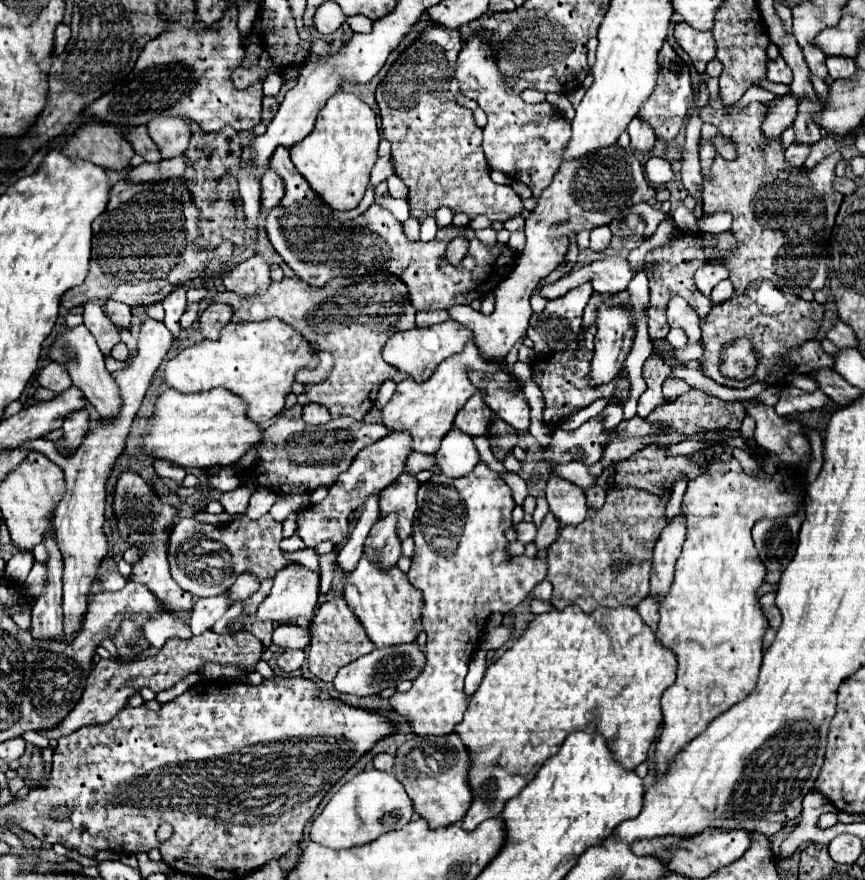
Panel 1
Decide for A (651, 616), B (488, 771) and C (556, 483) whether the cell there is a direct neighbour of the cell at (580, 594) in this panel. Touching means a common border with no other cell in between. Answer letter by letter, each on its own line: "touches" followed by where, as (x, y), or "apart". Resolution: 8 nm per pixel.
A: touches (640, 602)
B: touches (593, 611)
C: touches (578, 523)

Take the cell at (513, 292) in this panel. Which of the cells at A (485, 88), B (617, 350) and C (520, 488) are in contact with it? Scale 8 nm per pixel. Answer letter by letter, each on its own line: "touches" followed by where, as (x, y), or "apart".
A: touches (551, 180)
B: apart
C: apart

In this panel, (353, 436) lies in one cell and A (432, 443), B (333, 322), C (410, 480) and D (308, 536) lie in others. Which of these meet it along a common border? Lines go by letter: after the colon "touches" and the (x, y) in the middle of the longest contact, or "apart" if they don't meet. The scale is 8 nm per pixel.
A: touches (385, 426)
B: touches (348, 416)
C: apart
D: touches (354, 457)

